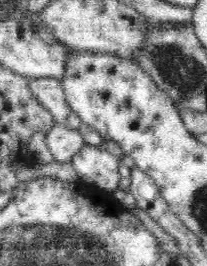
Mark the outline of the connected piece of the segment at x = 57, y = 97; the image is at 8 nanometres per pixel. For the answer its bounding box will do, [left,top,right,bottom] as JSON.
[29,78,82,130]

